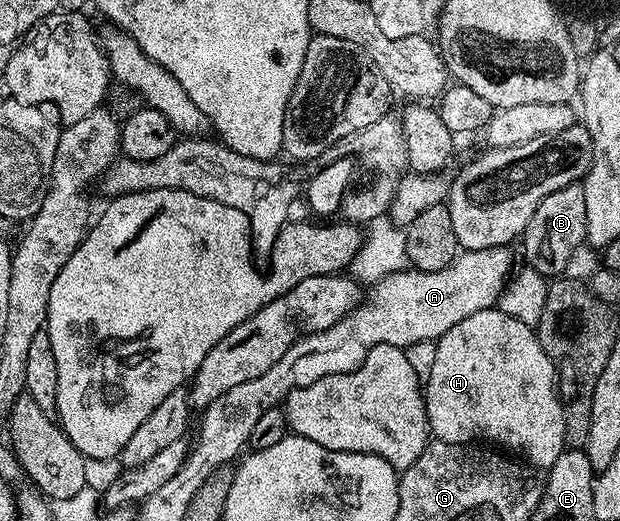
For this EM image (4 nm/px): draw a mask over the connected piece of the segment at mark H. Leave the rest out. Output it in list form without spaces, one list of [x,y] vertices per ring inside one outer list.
[[[491,309],[472,313],[472,317],[452,325],[435,347],[430,376],[424,379],[426,421],[435,440],[464,444],[485,441],[507,447],[502,449],[515,451],[510,453],[531,468],[541,469],[551,467],[567,450],[566,413],[556,386],[554,362],[544,353],[535,328]]]

